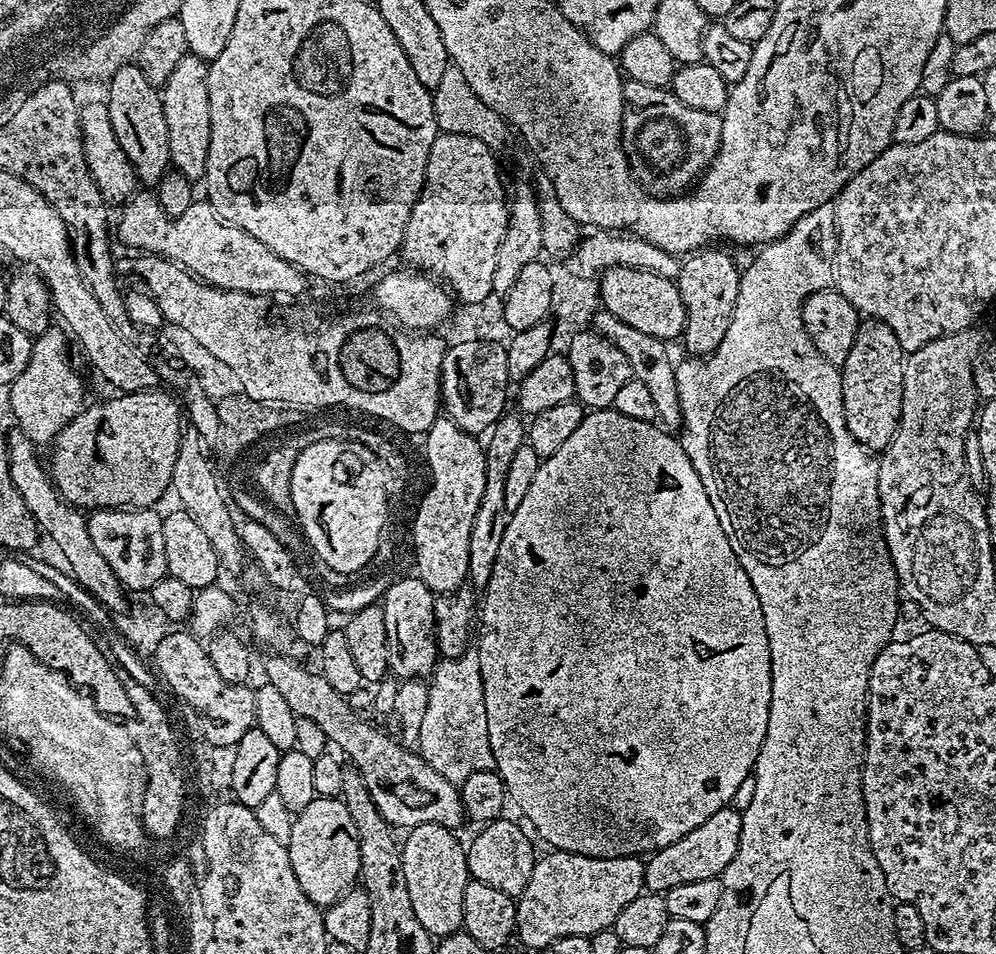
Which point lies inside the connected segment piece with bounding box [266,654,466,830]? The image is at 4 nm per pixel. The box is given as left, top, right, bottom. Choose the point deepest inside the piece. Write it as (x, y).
(408, 792)

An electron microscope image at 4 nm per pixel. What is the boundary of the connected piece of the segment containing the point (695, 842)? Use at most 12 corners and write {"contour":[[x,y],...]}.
{"contour":[[710,814],[644,866],[663,894],[682,882],[723,877],[738,854],[742,815]]}

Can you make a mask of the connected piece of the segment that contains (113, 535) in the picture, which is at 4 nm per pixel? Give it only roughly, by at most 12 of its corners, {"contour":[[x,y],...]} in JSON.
{"contour":[[151,507],[87,517],[127,588],[169,575],[166,520]]}

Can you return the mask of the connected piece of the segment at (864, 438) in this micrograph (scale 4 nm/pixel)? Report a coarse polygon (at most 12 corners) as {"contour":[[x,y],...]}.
{"contour":[[865,319],[840,381],[844,425],[869,450],[900,421],[906,353]]}

